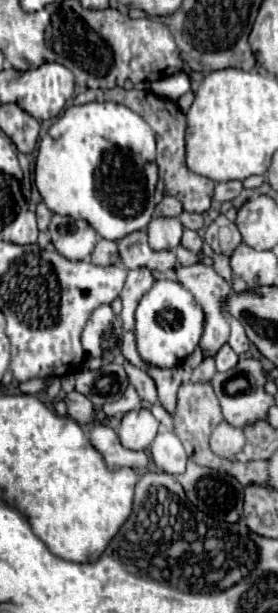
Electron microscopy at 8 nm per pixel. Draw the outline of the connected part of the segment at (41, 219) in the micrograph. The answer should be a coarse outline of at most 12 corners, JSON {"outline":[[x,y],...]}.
{"outline":[[44,202],[36,204],[38,228],[46,230],[52,212]]}

